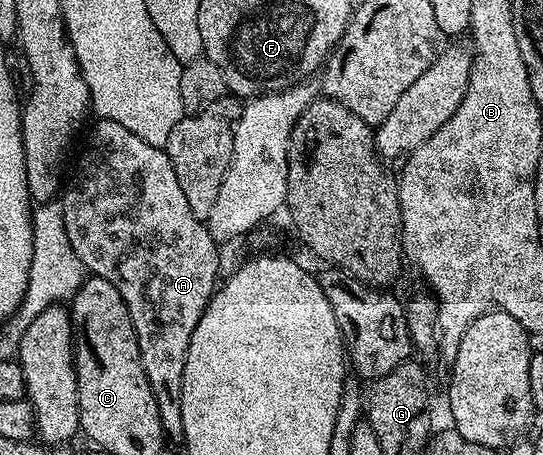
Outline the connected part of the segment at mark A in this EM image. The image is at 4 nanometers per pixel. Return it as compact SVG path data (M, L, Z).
M102 119L94 123L96 125L87 137L87 146L79 157L75 182L61 193L65 235L69 235L69 243L80 266L92 277L109 279L109 283L121 291L121 299L125 299L125 307L137 335L145 379L149 379L153 399L157 399L157 413L161 415L164 434L168 438L179 439L183 435L181 387L185 359L193 331L197 323L201 323L201 315L220 280L220 246L209 235L206 224L193 215L185 194L181 192L181 183L177 183L177 171L173 171L166 148L158 149L153 147L153 143L145 143L145 139L133 135L133 131L121 127L121 123Z

